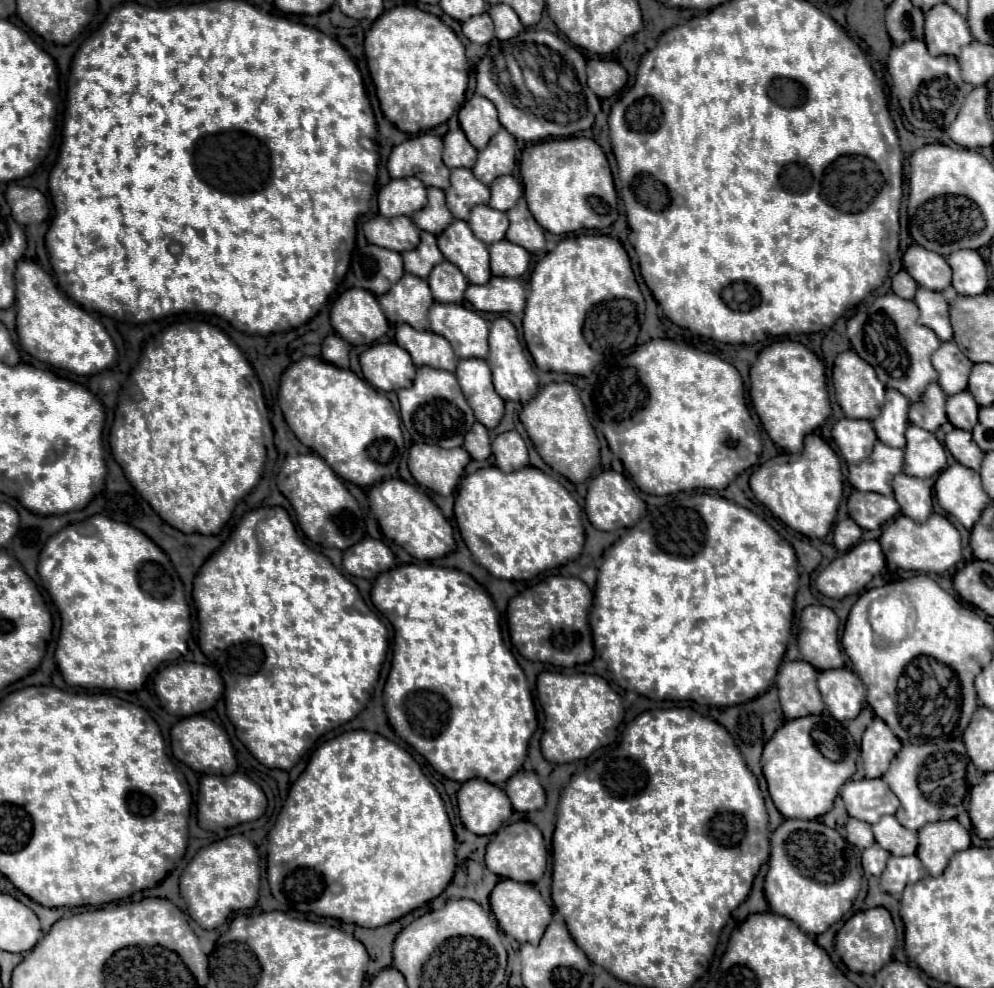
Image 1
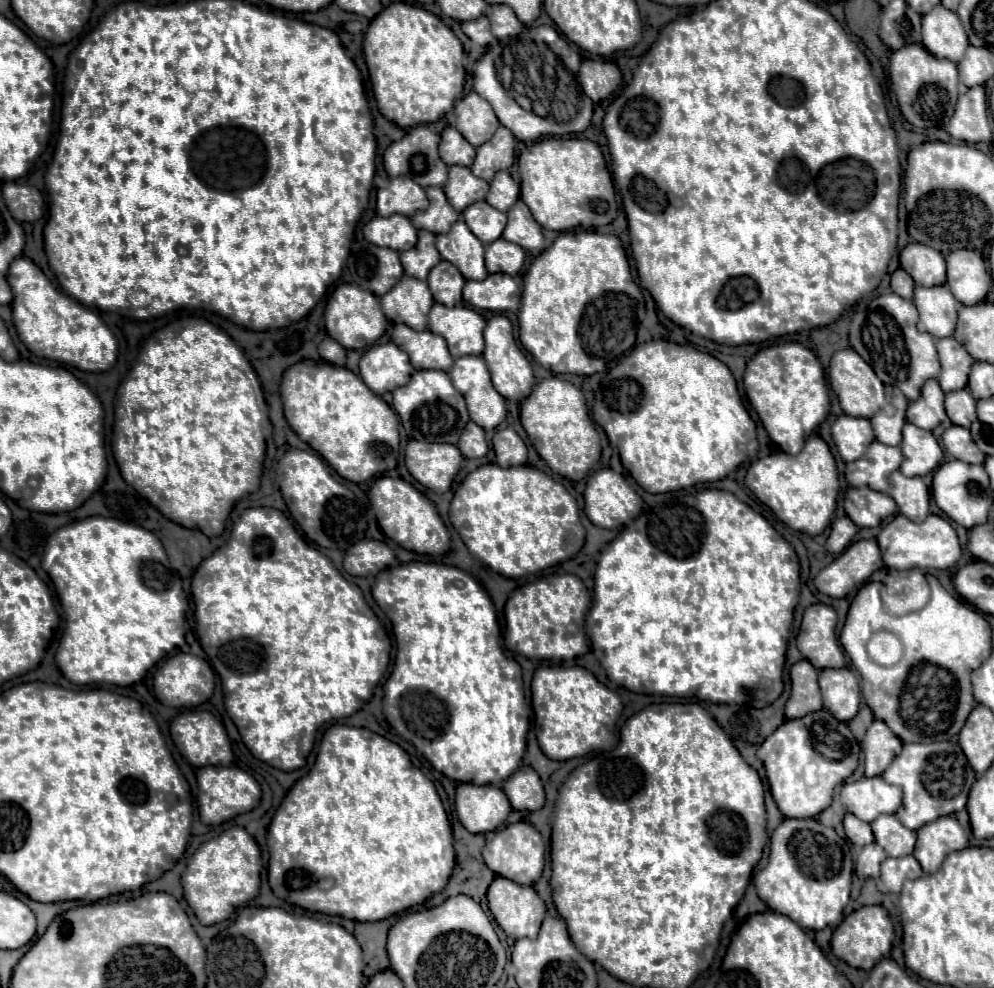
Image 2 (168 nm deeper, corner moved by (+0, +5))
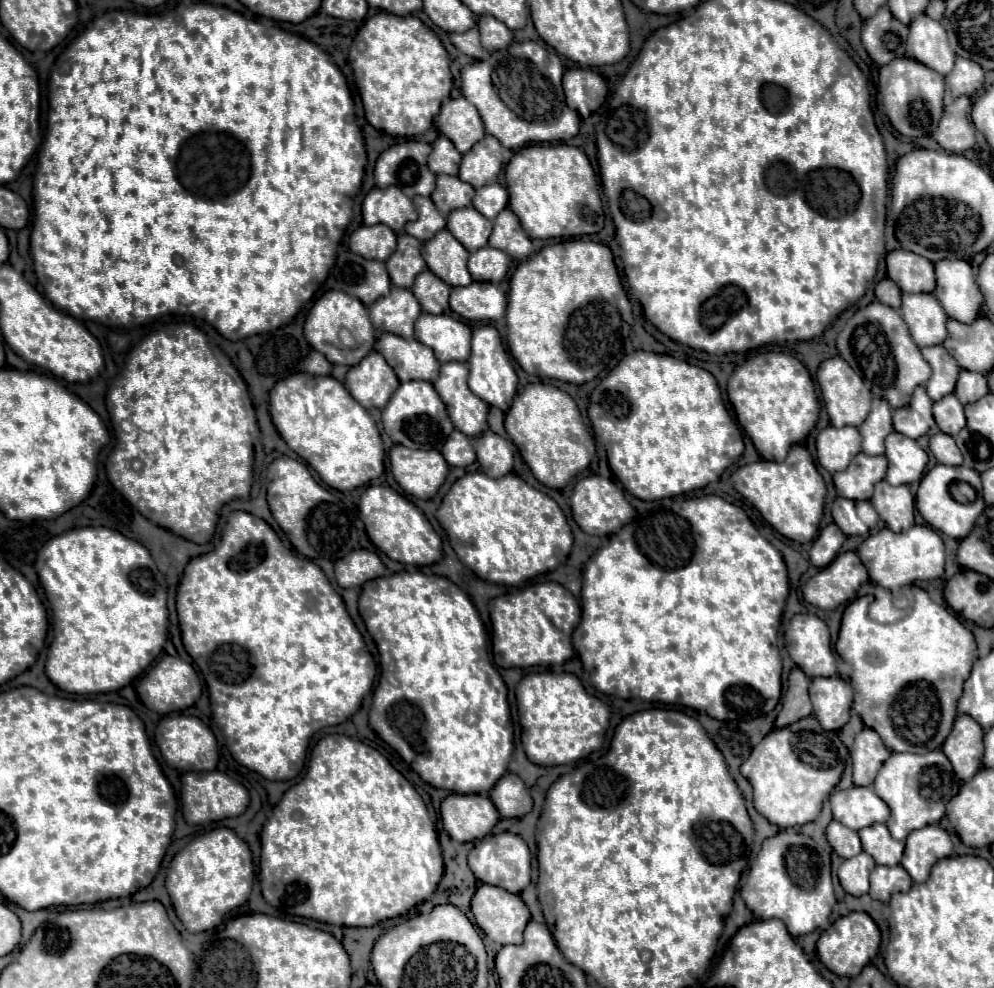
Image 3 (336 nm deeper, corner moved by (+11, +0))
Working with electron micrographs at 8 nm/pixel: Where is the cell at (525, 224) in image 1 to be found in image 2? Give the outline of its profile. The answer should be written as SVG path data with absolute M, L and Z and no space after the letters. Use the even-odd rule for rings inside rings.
M518 199L510 209L508 209L508 225L502 233L506 241L512 241L516 245L522 245L526 251L542 251L544 247L544 235L542 227L534 221L530 209L522 199Z

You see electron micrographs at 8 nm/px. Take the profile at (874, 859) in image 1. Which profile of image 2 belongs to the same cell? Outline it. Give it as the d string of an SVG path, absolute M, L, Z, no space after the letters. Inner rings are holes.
M870 843L866 845L860 855L858 855L858 861L856 861L856 873L858 877L866 879L866 877L874 877L878 879L880 877L880 863L886 859L886 851L878 845L878 843Z

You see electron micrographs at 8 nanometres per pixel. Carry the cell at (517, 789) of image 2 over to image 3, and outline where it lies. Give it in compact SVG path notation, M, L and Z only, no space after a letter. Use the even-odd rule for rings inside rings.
M507 772L491 790L491 800L501 818L521 818L533 808L531 794L517 774Z

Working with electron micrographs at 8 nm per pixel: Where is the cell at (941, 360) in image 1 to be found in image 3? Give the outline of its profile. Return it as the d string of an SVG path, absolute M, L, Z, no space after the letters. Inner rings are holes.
M943 346L921 348L921 354L933 368L933 376L929 378L929 382L925 386L929 398L939 400L939 398L951 394L955 390L955 382L957 382L959 370L961 370L959 364L955 362L955 358L951 358Z

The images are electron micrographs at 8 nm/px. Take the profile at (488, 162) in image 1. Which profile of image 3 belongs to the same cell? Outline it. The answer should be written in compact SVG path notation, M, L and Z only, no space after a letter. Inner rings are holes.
M485 136L467 154L459 168L459 180L471 184L473 188L491 184L503 168L503 146L495 136Z

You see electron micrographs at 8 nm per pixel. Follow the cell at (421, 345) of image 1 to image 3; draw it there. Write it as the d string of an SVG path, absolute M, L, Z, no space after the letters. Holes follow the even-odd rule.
M381 334L375 342L375 350L379 354L383 354L383 358L387 358L387 364L395 370L397 378L401 382L407 382L407 380L425 380L425 382L435 382L435 378L439 376L439 362L433 354L433 350L429 346L423 346L419 340L411 338L401 338L401 336L395 336L395 334Z

